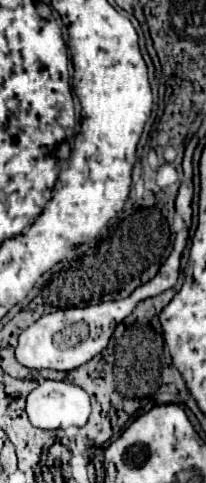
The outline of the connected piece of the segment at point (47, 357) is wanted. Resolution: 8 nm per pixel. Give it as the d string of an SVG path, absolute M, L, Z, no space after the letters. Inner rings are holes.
M179 232L176 235L176 243L174 249L170 253L170 257L164 261L164 265L160 267L158 275L154 279L150 279L148 283L140 285L134 289L132 295L128 295L126 299L120 301L108 301L108 303L98 303L98 305L88 305L82 309L60 309L48 315L42 315L36 323L32 323L18 339L18 347L16 347L16 359L28 367L28 369L54 369L56 371L72 371L80 365L84 365L86 361L90 361L92 357L96 357L110 341L114 327L134 311L136 303L148 297L154 297L170 287L174 287L178 273L180 273L180 257L182 257L182 249L186 245L188 232ZM76 323L78 323L78 335L76 335ZM78 341L78 343L76 343Z

